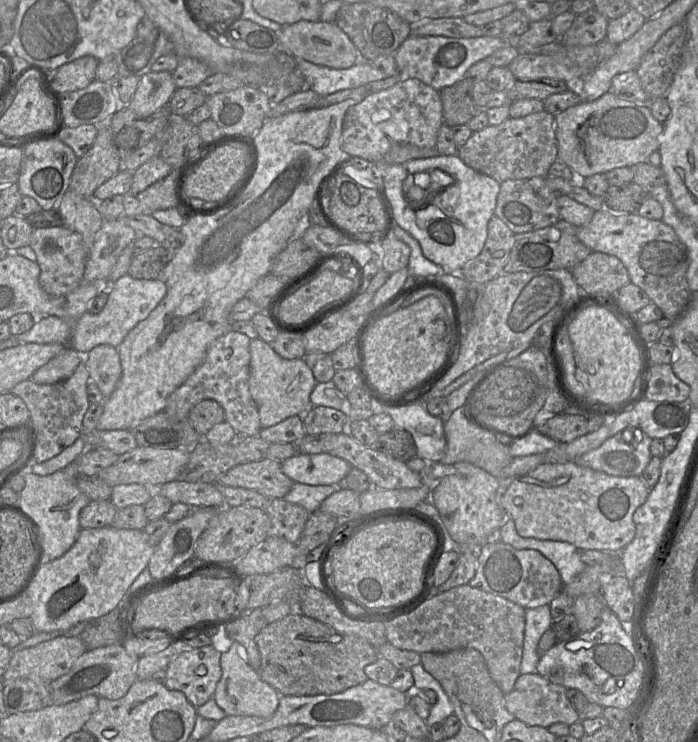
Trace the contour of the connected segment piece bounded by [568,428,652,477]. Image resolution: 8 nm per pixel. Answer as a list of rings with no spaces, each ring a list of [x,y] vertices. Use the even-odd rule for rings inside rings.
[[[626,428],[606,439],[598,448],[568,462],[610,476],[640,476],[652,457],[651,441],[640,429]]]

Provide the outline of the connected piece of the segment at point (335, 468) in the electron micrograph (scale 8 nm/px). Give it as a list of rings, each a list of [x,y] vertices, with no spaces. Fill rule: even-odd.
[[[297,453],[282,461],[281,469],[294,483],[337,485],[347,475],[351,465],[330,453]]]

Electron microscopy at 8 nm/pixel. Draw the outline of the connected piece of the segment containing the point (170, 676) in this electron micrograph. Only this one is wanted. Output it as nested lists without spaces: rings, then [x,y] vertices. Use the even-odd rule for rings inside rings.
[[[212,645],[184,649],[166,667],[163,684],[169,690],[182,692],[197,708],[215,692],[222,674],[220,657]]]

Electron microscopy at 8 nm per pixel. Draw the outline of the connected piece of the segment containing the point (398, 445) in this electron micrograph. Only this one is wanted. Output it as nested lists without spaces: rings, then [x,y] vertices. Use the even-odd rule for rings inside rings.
[[[395,427],[388,432],[380,433],[374,448],[404,462],[417,456],[414,437],[403,428]]]

